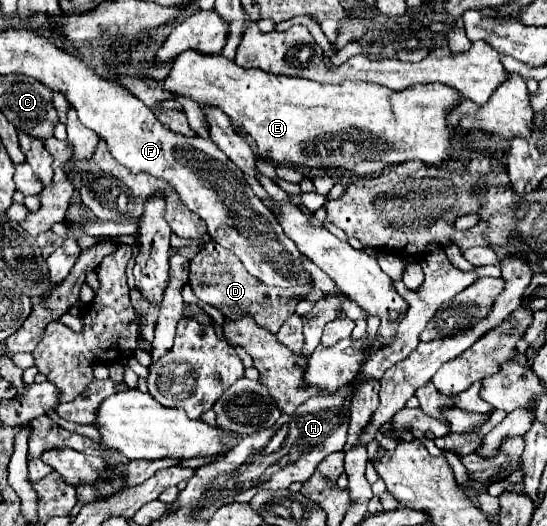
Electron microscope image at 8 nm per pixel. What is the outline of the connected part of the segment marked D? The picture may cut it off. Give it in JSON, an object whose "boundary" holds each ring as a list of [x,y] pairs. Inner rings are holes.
{"boundary":[[[209,242],[207,246],[201,248],[201,252],[191,260],[191,272],[189,272],[189,286],[193,290],[193,294],[219,308],[223,314],[227,316],[241,316],[241,314],[251,314],[255,318],[255,322],[267,330],[271,330],[273,334],[283,326],[283,322],[295,312],[297,306],[297,298],[293,298],[291,294],[279,290],[279,288],[271,288],[271,286],[263,286],[259,280],[255,280],[239,262],[239,258],[231,252],[225,250],[223,246],[219,246],[217,242]]]}

